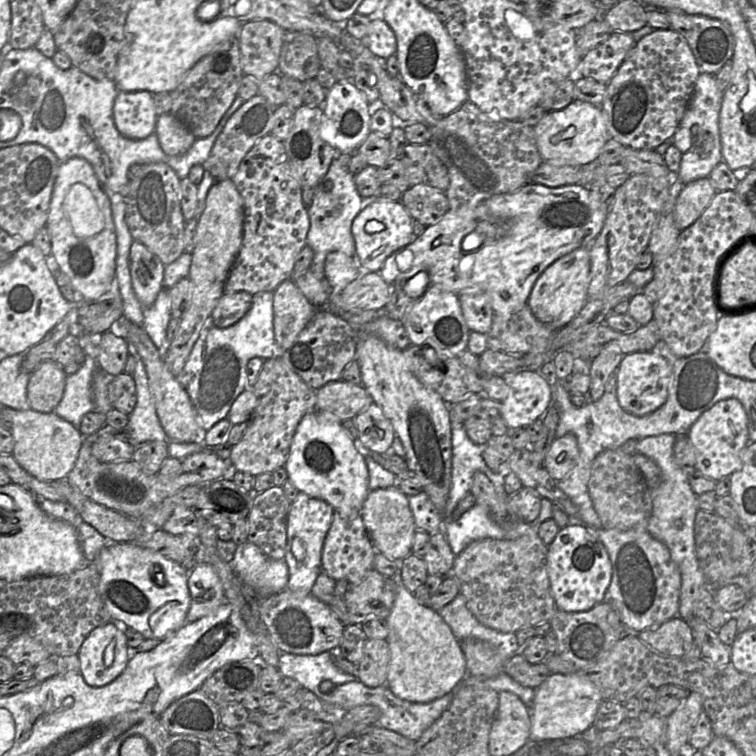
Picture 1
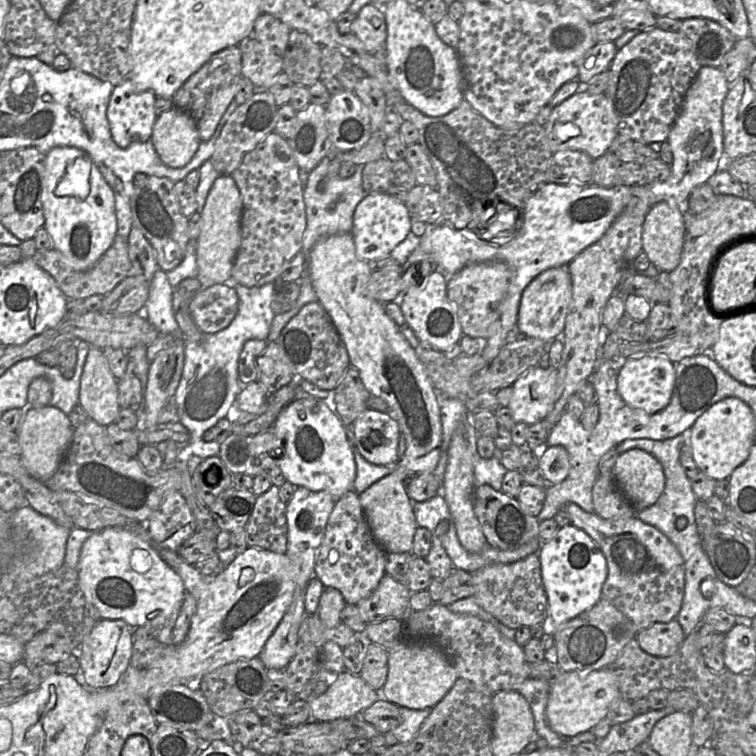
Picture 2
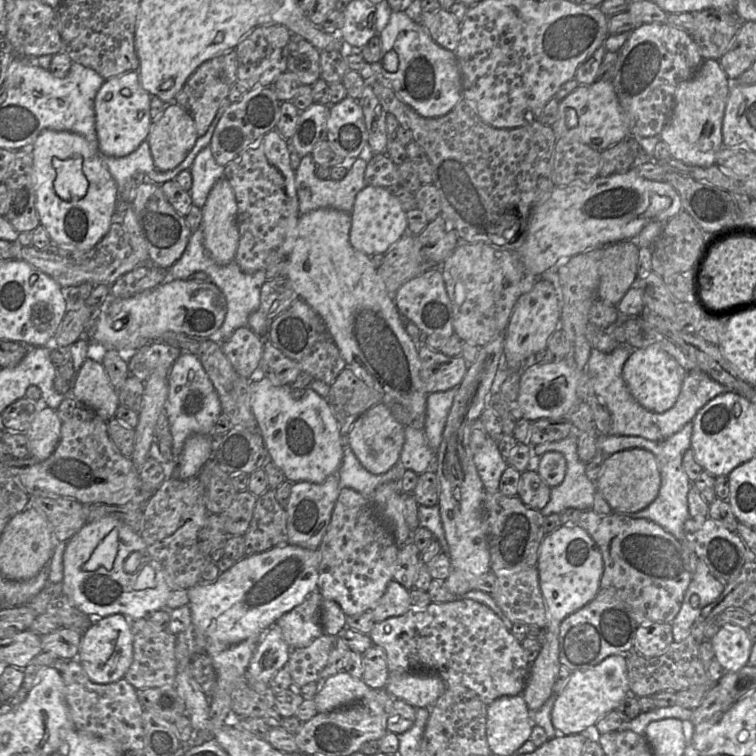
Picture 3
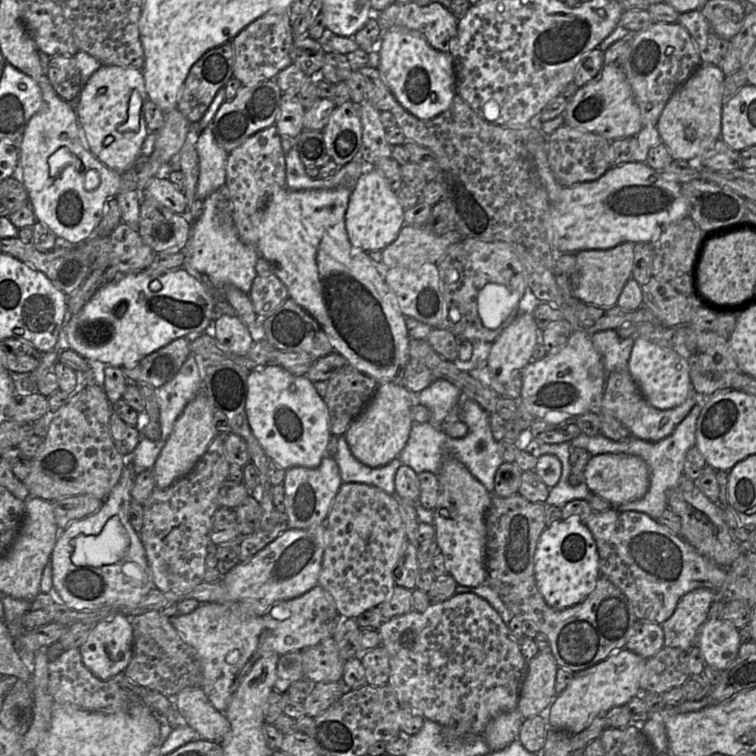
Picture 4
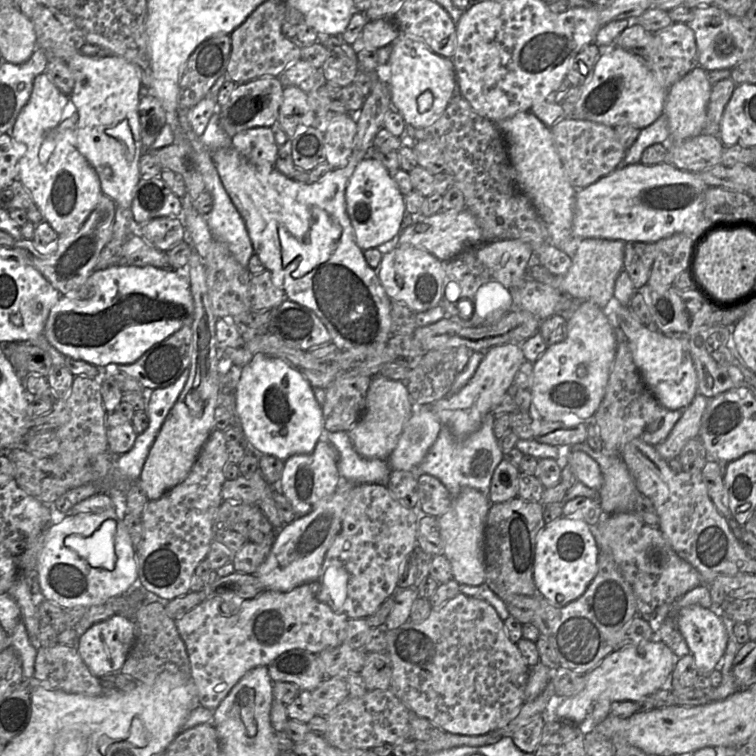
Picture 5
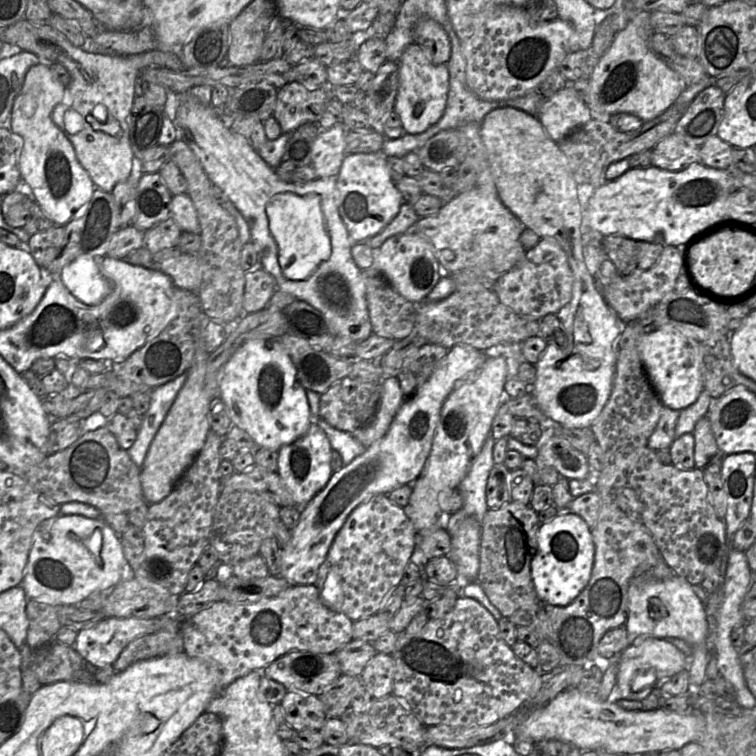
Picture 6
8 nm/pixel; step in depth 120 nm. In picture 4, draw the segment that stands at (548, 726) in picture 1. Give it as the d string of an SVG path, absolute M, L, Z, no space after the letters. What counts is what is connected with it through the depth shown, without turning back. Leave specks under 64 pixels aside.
M621 649L594 666L575 673L565 690L548 705L541 715L555 730L578 734L586 729L599 715L605 715L616 706L626 705L634 696L641 695L640 679L645 670L646 659Z

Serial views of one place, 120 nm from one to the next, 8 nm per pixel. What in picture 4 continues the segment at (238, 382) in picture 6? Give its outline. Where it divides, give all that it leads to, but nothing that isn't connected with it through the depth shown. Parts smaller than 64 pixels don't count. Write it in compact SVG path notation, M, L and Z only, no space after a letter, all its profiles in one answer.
M276 364L253 369L247 378L245 409L251 430L266 455L284 470L317 468L326 456L331 437L329 410L305 376L294 376Z

